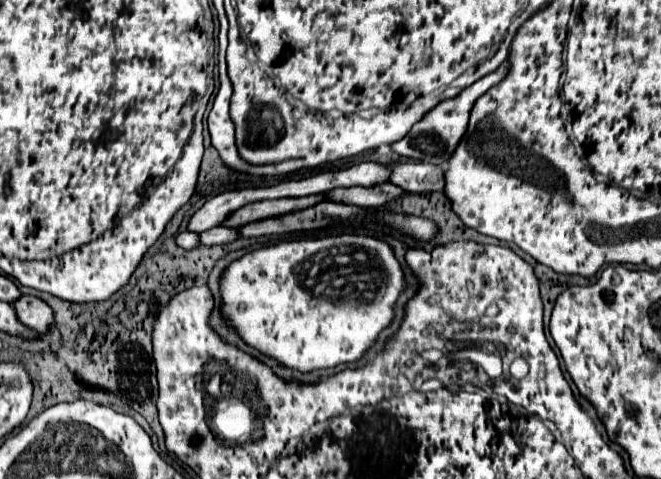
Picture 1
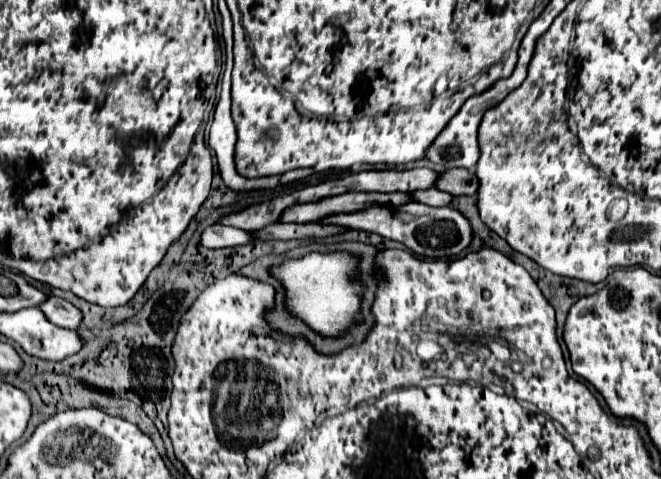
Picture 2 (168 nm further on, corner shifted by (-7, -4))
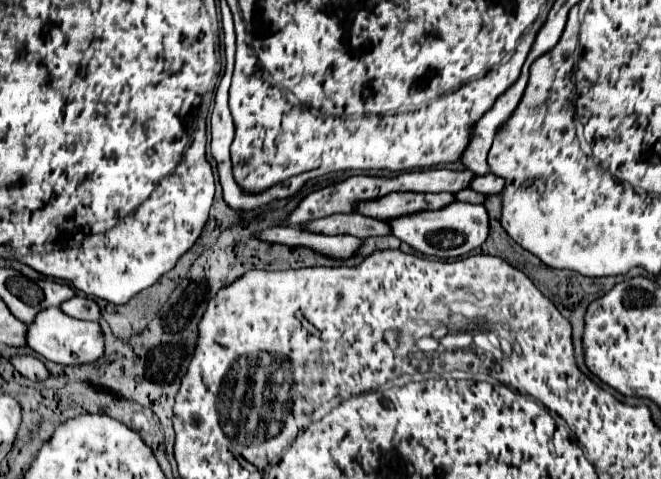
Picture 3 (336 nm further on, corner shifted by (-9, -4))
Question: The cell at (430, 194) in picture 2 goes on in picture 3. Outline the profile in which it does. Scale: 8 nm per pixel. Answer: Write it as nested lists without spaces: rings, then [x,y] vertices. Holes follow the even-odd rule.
[[[462,189],[458,193],[454,193],[456,201],[466,201],[466,203],[482,203],[484,201],[484,195],[480,193],[474,193],[472,189]]]

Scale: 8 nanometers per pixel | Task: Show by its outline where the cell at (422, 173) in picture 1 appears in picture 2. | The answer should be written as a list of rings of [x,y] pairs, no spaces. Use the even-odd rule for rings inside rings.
[[[448,169],[440,175],[436,187],[450,195],[476,195],[478,181],[474,171],[468,169]]]

